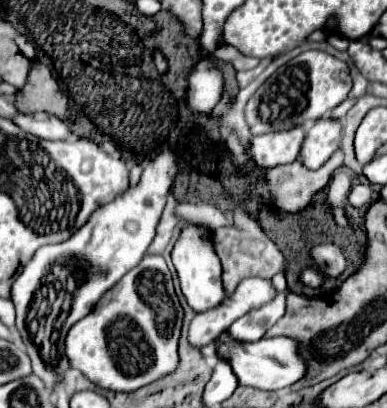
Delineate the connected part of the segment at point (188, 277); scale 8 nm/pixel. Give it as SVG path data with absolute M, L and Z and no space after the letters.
M187 225L181 229L181 237L177 239L177 243L173 247L173 265L179 275L183 297L187 299L187 305L195 313L213 309L223 299L227 299L227 293L221 283L221 261L211 247L211 233L205 227Z

